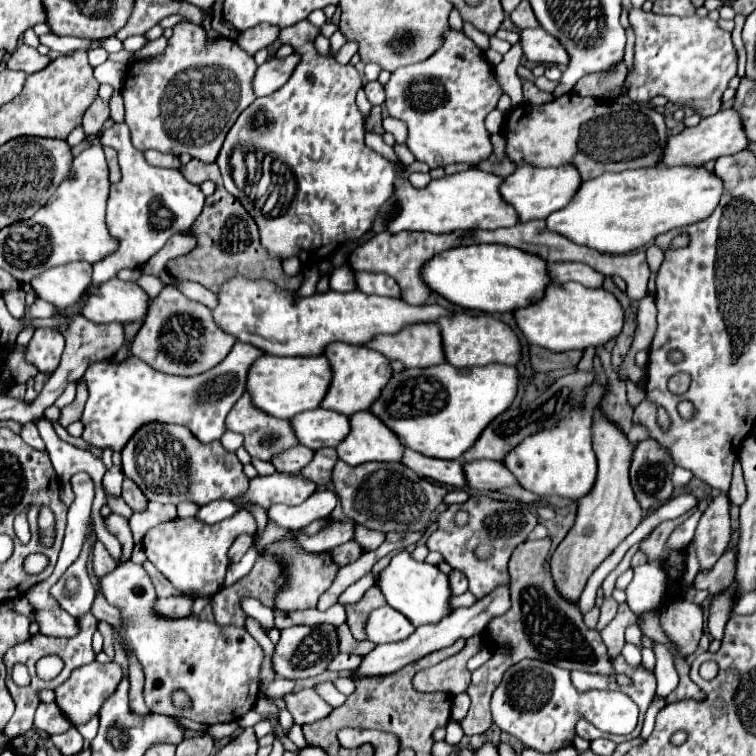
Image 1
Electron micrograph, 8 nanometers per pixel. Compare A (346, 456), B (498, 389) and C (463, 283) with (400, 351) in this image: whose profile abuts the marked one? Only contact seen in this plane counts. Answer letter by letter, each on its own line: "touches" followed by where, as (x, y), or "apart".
A: apart
B: touches (425, 367)
C: apart

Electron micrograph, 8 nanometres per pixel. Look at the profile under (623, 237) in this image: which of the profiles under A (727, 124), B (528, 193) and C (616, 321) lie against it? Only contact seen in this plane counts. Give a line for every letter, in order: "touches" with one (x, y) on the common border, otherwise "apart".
A: touches (681, 165)
B: touches (566, 203)
C: apart

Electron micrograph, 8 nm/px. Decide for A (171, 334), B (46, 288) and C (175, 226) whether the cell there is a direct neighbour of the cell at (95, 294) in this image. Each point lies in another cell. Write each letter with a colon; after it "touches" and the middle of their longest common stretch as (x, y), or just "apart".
A: touches (147, 310)
B: touches (83, 293)
C: touches (103, 282)

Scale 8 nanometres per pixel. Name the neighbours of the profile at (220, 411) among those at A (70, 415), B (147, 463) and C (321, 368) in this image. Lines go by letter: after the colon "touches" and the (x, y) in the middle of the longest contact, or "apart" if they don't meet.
A: touches (86, 399)
B: touches (171, 423)
C: touches (248, 371)

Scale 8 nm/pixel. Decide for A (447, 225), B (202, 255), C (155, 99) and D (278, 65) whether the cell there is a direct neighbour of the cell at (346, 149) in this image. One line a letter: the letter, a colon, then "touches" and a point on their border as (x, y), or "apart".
A: touches (393, 180)
B: touches (261, 242)
C: touches (231, 126)
D: touches (286, 81)

